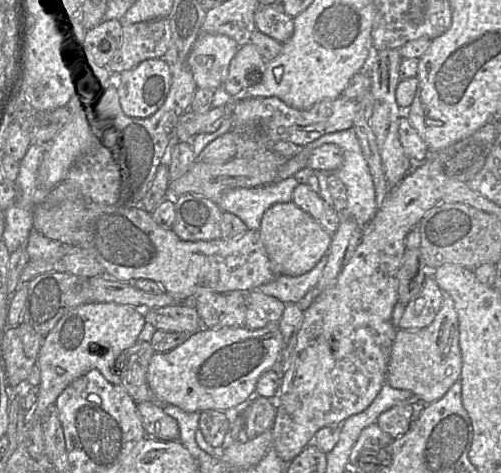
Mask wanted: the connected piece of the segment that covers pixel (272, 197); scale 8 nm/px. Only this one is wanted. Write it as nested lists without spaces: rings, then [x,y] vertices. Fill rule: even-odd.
[[[290,176],[282,181],[255,188],[231,189],[222,196],[217,204],[223,212],[229,212],[239,217],[248,229],[259,230],[265,211],[275,204],[292,201],[293,191],[298,184],[295,177]]]

